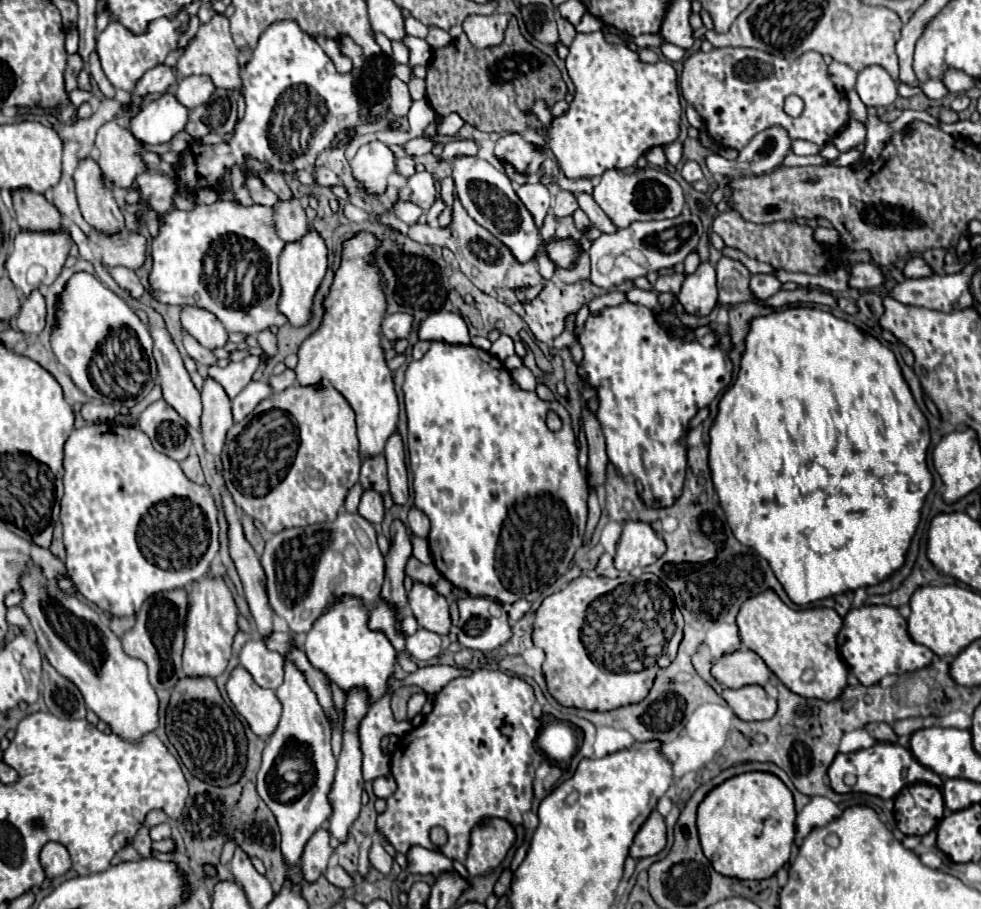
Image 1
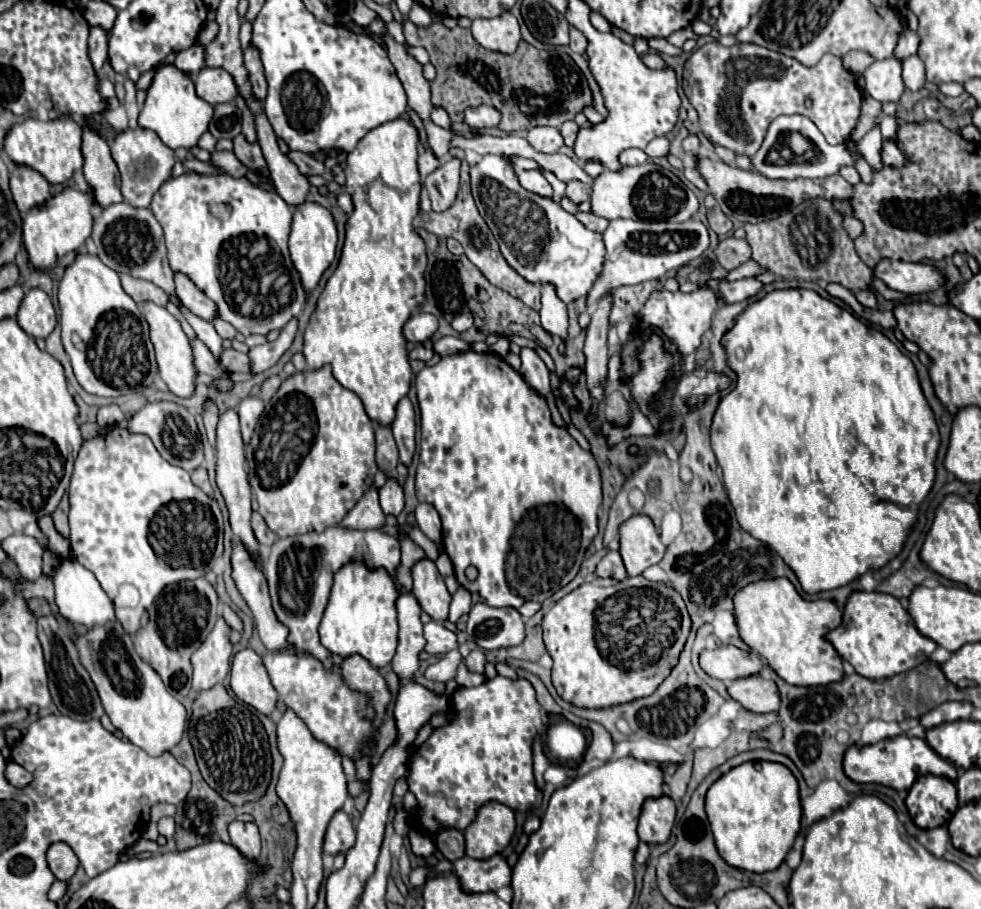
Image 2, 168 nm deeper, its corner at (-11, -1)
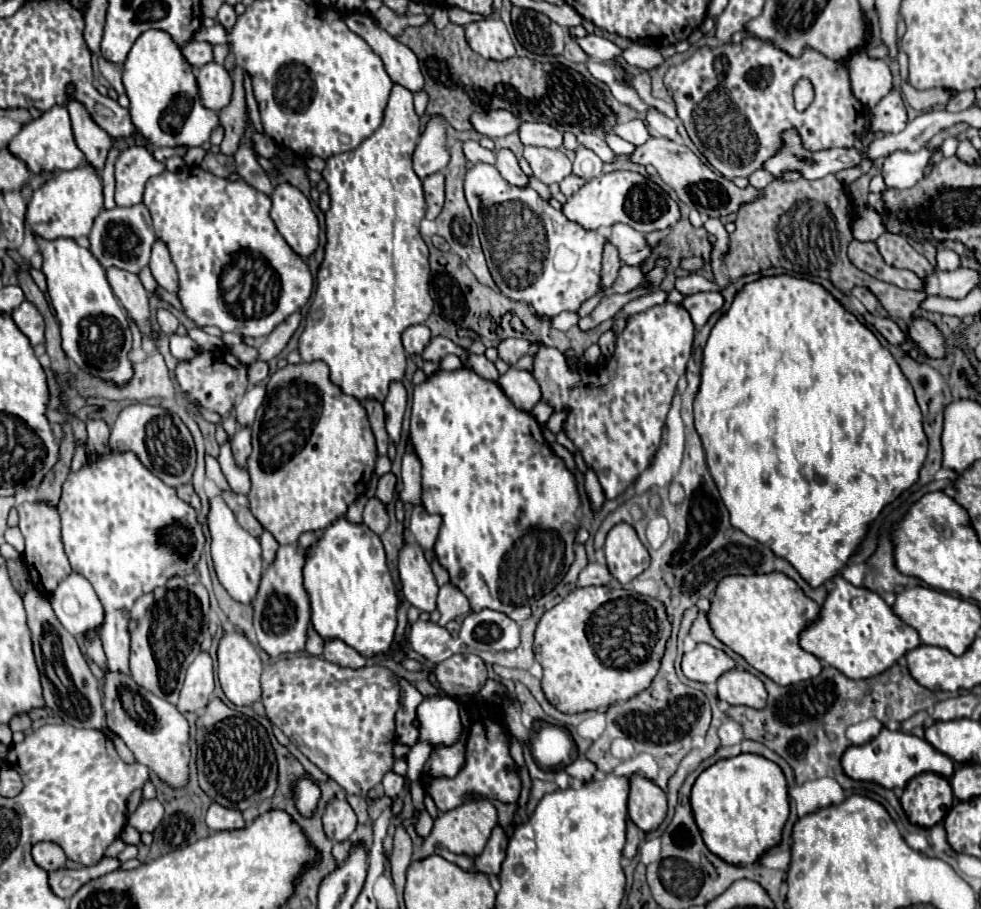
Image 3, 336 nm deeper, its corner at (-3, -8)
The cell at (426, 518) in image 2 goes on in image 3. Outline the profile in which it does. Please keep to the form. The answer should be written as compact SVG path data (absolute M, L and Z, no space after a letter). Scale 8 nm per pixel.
M421 505L413 509L411 533L423 549L433 549L433 545L437 541L437 535L439 535L439 527L441 527L441 517L439 515L427 513L425 507L421 507Z

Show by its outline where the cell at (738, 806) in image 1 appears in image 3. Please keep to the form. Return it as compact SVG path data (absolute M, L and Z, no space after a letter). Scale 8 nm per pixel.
M741 753L701 771L693 783L691 807L703 841L715 855L733 865L751 865L781 841L781 831L789 817L787 781L773 761Z

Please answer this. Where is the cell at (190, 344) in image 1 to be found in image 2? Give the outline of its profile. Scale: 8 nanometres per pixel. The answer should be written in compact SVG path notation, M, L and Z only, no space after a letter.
M129 204L107 206L103 210L101 218L95 222L91 238L97 246L97 256L101 258L103 264L113 268L117 274L129 274L135 278L151 280L155 286L165 290L165 294L169 296L169 302L173 302L177 308L181 308L179 296L175 294L173 272L167 264L163 230L149 208L133 208Z

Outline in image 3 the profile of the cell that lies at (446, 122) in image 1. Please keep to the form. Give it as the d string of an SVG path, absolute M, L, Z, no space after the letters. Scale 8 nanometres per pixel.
M489 111L489 113L475 113L471 117L475 131L487 137L505 137L519 129L521 119L519 115L511 115L511 111Z

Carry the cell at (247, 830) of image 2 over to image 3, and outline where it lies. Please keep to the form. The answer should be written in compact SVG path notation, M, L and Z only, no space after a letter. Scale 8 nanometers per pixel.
M211 803L207 809L205 823L213 831L223 831L223 829L241 829L245 827L245 821L241 817L241 811L231 811L227 807L219 807L219 803Z

